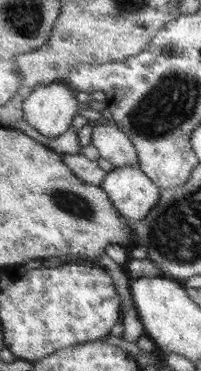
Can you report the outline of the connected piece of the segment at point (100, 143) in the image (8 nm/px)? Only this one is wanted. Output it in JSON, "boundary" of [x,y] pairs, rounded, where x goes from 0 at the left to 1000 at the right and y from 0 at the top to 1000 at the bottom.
{"boundary":[[[562,332],[463,337],[458,385],[498,423],[537,431],[567,450],[687,442],[687,412],[667,388]]]}

